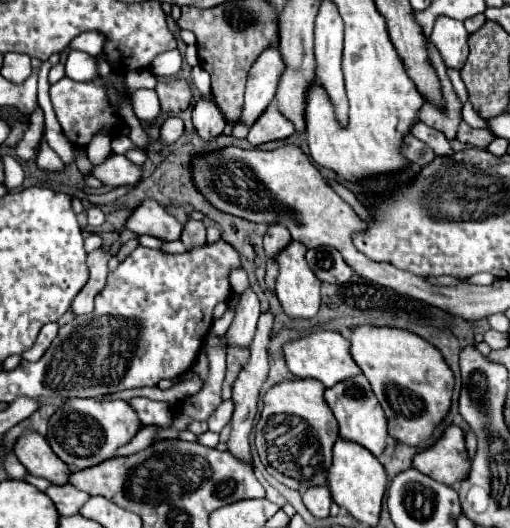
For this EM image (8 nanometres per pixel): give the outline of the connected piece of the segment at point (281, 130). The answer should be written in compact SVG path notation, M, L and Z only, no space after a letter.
M273 103L273 107L269 107L269 111L265 111L265 115L261 115L261 121L257 121L247 135L247 141L253 147L259 147L263 143L269 141L279 141L279 139L287 139L293 135L293 125L277 111L277 105Z

